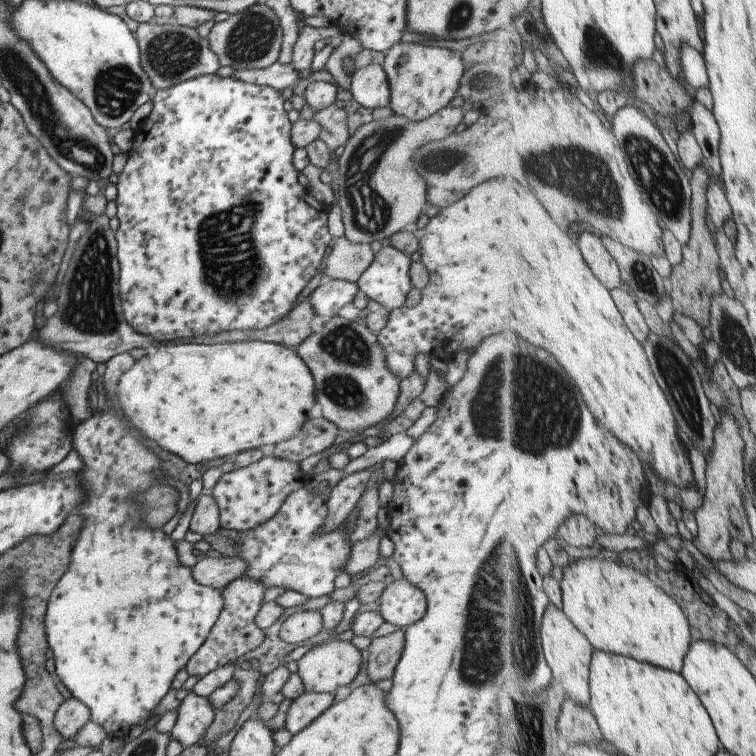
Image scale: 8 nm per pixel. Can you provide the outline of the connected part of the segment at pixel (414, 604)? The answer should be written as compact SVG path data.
M405 577L386 585L378 600L382 618L399 629L422 620L426 612L424 594Z

